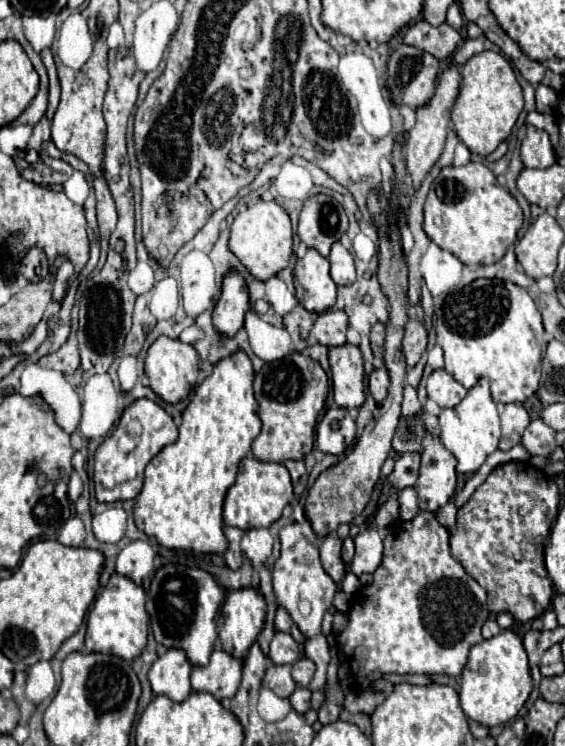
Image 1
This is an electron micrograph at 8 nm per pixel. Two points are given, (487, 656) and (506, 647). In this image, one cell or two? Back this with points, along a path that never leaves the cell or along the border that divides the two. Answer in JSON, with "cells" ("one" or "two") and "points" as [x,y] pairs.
{"cells":"one","points":[[501,641]]}

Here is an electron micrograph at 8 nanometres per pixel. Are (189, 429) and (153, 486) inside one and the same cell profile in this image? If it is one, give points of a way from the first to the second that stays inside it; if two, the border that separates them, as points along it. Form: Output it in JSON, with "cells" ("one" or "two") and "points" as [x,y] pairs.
{"cells":"one","points":[[178,477]]}

